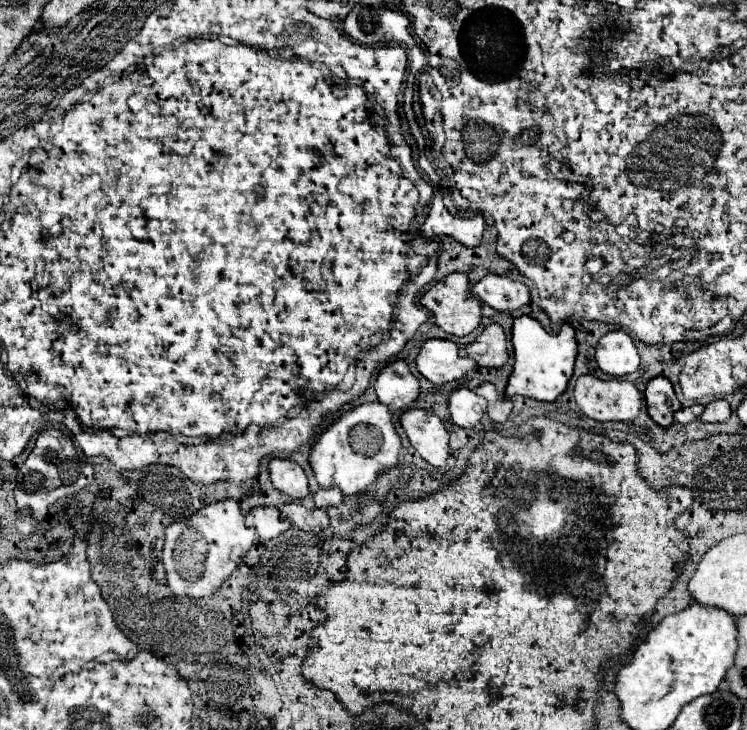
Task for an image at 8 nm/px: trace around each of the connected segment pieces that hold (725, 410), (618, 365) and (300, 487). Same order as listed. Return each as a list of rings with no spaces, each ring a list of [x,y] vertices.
[[[715,400],[705,406],[705,412],[701,414],[703,422],[725,422],[731,416],[731,406],[725,400]]]
[[[623,330],[607,332],[595,352],[595,360],[605,374],[627,376],[639,368],[639,354],[629,334]]]
[[[275,458],[269,464],[269,474],[271,474],[271,480],[273,480],[275,488],[279,488],[289,498],[301,500],[309,494],[307,476],[297,462]]]

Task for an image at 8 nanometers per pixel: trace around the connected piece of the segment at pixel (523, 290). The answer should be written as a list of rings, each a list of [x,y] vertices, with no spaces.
[[[487,274],[473,286],[473,294],[495,310],[517,310],[529,304],[529,288],[507,276]]]

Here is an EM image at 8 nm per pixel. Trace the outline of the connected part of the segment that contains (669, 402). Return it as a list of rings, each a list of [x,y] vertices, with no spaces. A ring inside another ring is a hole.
[[[653,378],[647,384],[645,390],[645,404],[649,410],[649,416],[659,424],[659,426],[671,426],[673,414],[681,408],[679,400],[675,398],[673,386],[667,378]]]

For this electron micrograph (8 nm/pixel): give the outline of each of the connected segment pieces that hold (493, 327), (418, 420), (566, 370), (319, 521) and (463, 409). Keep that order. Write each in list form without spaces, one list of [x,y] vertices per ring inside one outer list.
[[[489,324],[475,342],[461,346],[459,354],[473,358],[479,366],[501,368],[509,358],[503,328],[499,324]]]
[[[409,408],[401,416],[401,426],[413,448],[431,466],[443,466],[449,458],[449,432],[445,424],[431,412]]]
[[[521,316],[513,322],[513,346],[515,346],[515,364],[509,378],[505,394],[525,396],[541,402],[557,400],[573,376],[573,364],[577,356],[577,340],[571,324],[565,324],[561,334],[549,334],[535,318]]]
[[[293,502],[293,504],[285,504],[279,508],[279,512],[283,512],[283,516],[287,516],[287,520],[291,520],[291,524],[295,524],[297,528],[305,530],[305,532],[321,532],[329,526],[329,518],[325,514],[325,510],[307,510],[305,506]]]
[[[459,388],[449,396],[451,420],[461,428],[475,428],[487,414],[487,402],[469,388]]]

